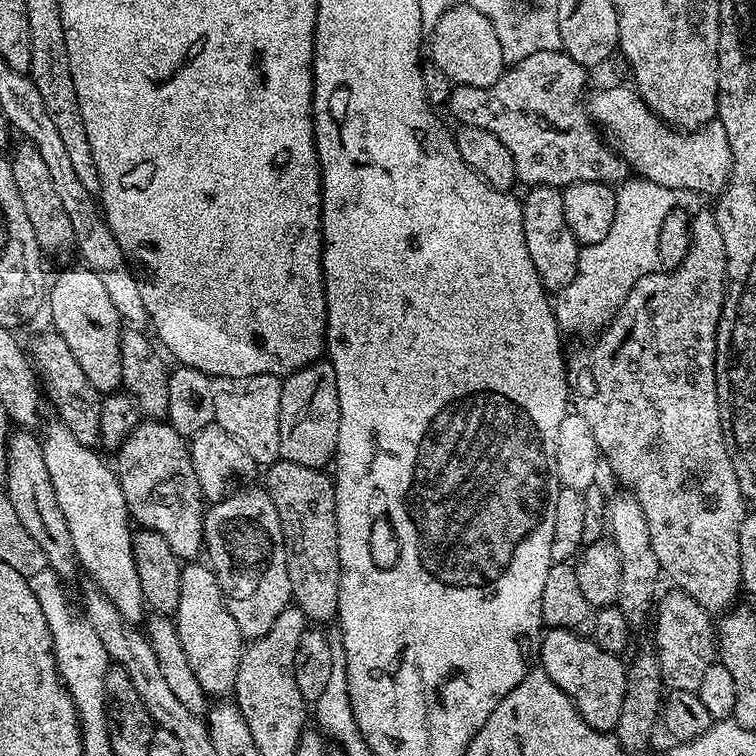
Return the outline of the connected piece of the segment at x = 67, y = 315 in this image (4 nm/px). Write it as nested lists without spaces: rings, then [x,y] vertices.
[[[77,266],[62,269],[53,280],[51,277],[46,292],[46,312],[52,315],[51,327],[65,340],[66,346],[70,346],[78,366],[82,366],[86,378],[90,378],[90,386],[101,394],[117,391],[122,385],[122,321],[98,274]]]

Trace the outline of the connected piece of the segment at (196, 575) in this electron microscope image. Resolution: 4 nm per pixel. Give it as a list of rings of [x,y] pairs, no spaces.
[[[185,563],[180,573],[182,594],[178,596],[174,621],[182,649],[204,693],[212,698],[227,697],[224,695],[236,686],[238,666],[246,647],[244,635],[238,630],[238,622],[234,622],[234,614],[230,614],[216,573],[207,563]]]

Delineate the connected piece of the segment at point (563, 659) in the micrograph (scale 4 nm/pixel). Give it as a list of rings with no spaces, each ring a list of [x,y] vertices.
[[[548,628],[540,638],[538,664],[548,675],[550,682],[554,682],[558,690],[562,690],[572,699],[578,714],[582,714],[582,718],[588,725],[599,732],[611,733],[615,729],[618,714],[622,714],[622,698],[626,694],[626,674],[628,673],[625,661],[620,656],[602,650],[602,646],[598,646],[587,635],[571,632],[565,628]]]

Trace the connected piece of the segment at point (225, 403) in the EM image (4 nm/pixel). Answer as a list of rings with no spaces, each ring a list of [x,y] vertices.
[[[254,374],[250,378],[230,378],[217,376],[214,386],[214,414],[216,423],[226,430],[250,454],[257,466],[267,466],[280,459],[280,431],[278,414],[280,413],[281,377],[270,374]]]

